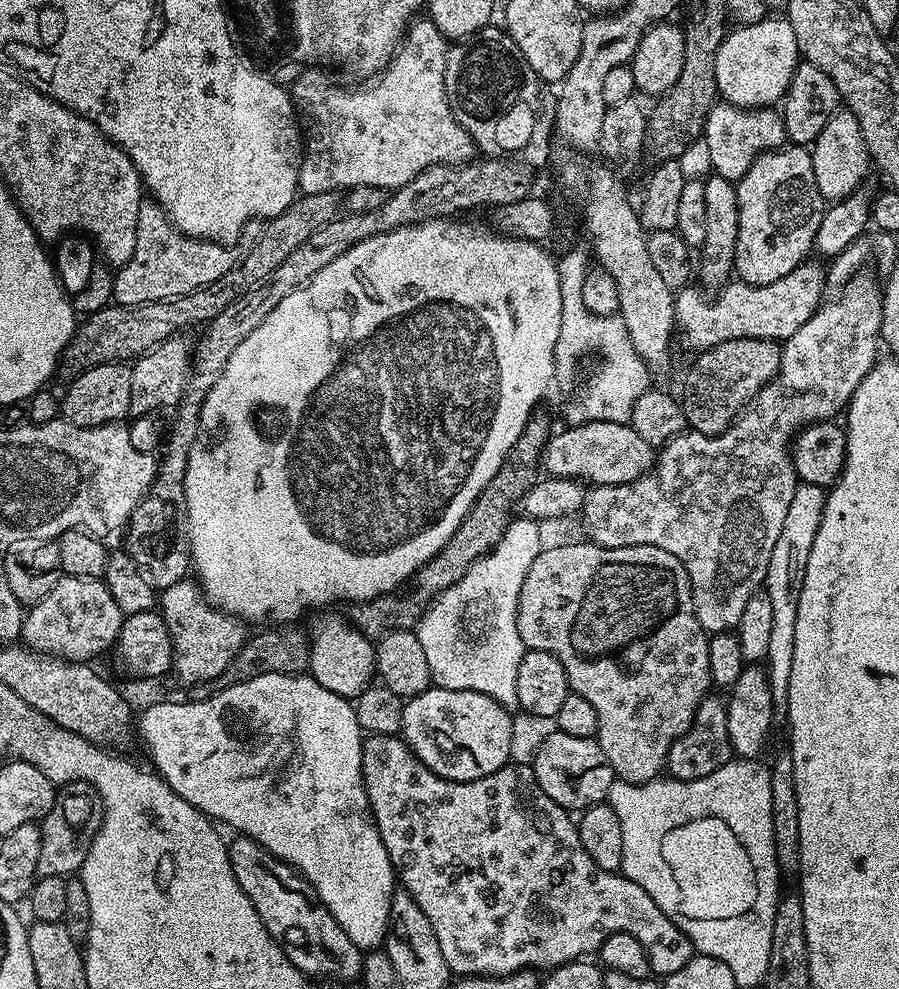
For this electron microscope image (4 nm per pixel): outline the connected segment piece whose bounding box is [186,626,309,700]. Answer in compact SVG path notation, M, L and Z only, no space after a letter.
M296 626L268 627L272 628L258 633L257 636L249 635L245 639L242 650L234 658L234 662L230 662L230 666L226 666L226 670L222 670L222 674L218 674L218 678L210 678L197 684L187 685L187 699L205 700L211 696L217 696L219 692L226 690L232 684L246 682L250 678L258 678L262 674L294 676L303 673L308 667L309 637L304 632L302 634L298 629L292 628Z

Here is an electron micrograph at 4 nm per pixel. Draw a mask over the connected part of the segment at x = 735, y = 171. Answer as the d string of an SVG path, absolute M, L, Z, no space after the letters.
M727 102L712 105L710 114L704 123L702 139L710 150L711 171L730 181L741 180L750 170L750 166L764 152L785 147L789 143L786 134L786 122L775 107L739 108Z

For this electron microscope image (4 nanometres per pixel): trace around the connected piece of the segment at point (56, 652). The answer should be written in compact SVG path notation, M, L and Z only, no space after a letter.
M61 575L50 594L27 609L22 640L27 647L44 655L88 662L91 656L100 656L115 645L124 618L103 579Z

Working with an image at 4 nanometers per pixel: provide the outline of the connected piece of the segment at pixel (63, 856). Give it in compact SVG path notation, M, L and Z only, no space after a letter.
M75 780L63 785L57 791L50 814L46 814L44 819L39 821L40 833L42 834L42 850L38 850L37 877L63 876L68 878L79 873L86 862L86 854L90 854L90 846L98 834L102 821L104 821L104 804L100 801L100 796L96 793L92 784L87 784L84 780Z

